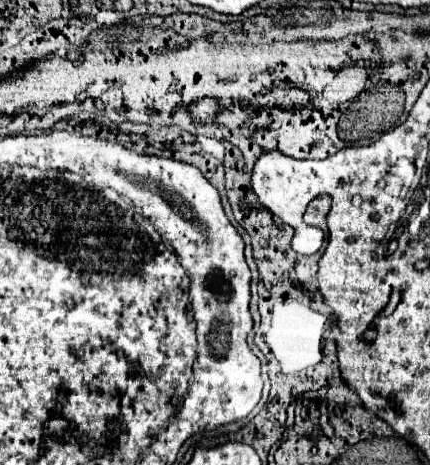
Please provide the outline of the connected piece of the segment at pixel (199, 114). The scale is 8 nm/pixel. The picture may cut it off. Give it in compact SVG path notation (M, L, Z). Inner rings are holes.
M202 98L194 104L190 104L190 108L188 108L188 112L192 114L192 118L196 122L212 122L218 110L222 110L222 108L214 98Z

